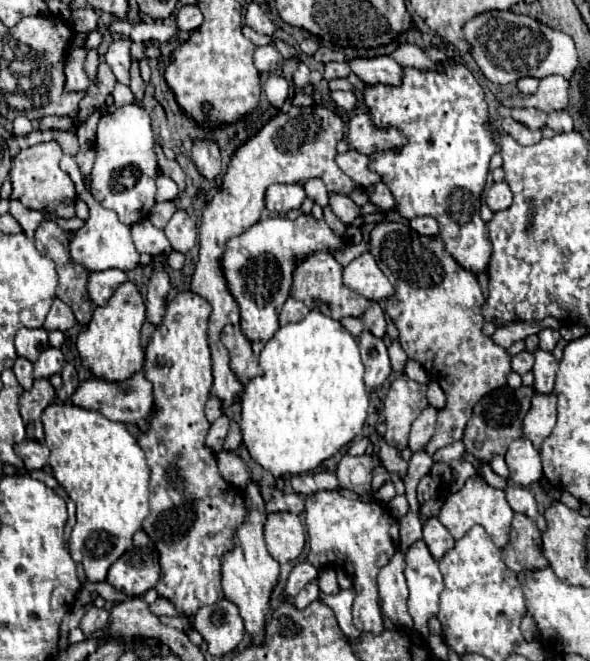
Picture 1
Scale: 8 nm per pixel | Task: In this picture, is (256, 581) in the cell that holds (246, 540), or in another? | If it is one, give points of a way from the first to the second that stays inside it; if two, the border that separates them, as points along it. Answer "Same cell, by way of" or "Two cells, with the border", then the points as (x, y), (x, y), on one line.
Same cell, by way of (250, 561)

